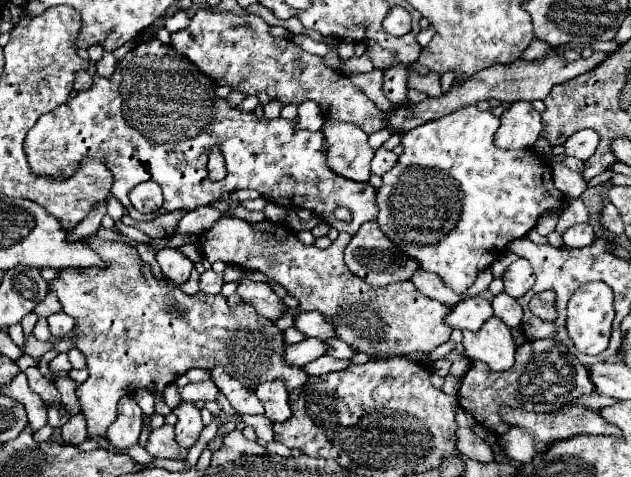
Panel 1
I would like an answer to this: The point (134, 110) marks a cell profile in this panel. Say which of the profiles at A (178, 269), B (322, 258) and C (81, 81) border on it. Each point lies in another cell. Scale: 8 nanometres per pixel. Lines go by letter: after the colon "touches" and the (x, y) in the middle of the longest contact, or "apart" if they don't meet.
A: apart
B: touches (346, 233)
C: touches (89, 87)

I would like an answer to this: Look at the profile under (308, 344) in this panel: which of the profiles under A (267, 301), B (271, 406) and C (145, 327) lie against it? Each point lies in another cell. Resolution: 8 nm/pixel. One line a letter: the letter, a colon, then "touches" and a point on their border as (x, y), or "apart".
A: apart
B: apart
C: touches (286, 362)

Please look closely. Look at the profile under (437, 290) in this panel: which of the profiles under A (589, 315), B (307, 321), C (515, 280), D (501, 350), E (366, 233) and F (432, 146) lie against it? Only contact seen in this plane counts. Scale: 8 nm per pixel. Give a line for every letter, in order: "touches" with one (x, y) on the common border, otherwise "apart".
A: apart
B: apart
C: apart
D: apart
E: touches (413, 274)
F: touches (441, 281)

